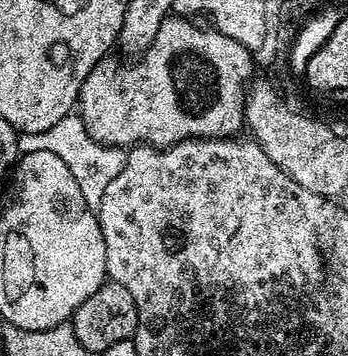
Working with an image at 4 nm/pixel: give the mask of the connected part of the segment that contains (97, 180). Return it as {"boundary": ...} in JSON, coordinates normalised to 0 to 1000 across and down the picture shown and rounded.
{"boundary":[[[221,320],[181,329],[147,362],[118,374],[78,374],[57,385],[55,424],[63,435],[101,424],[152,427],[198,469],[198,483],[221,508],[244,567],[261,587],[282,587],[287,562],[325,497],[356,469],[362,430],[330,410],[302,410],[264,390],[241,354],[239,334]]]}

